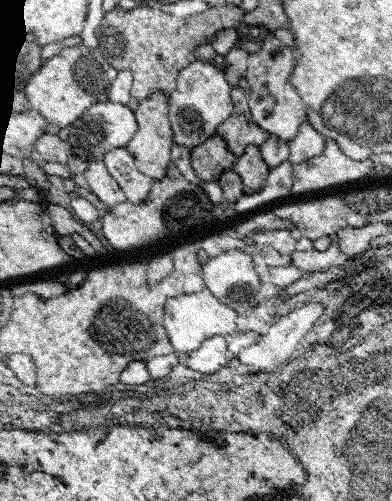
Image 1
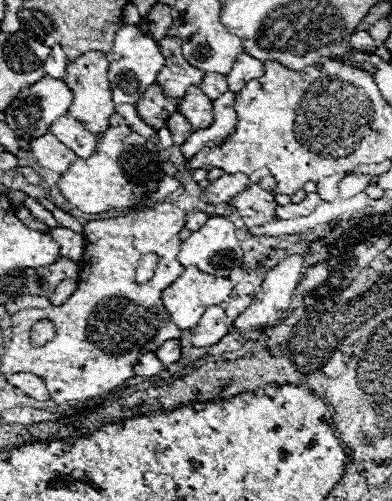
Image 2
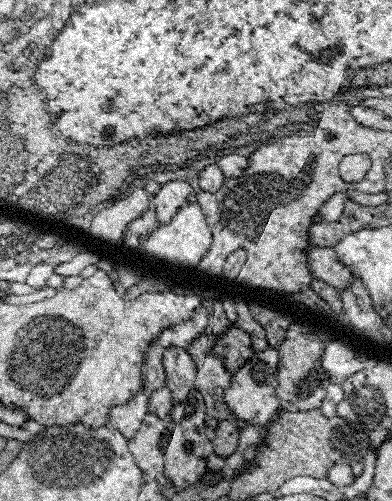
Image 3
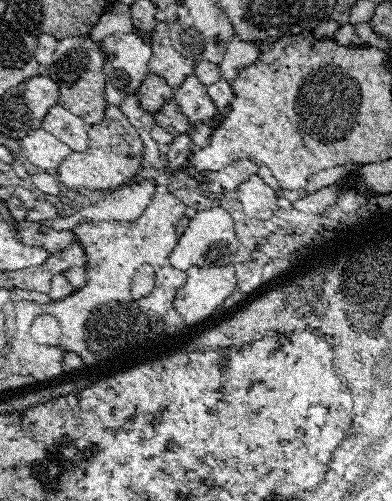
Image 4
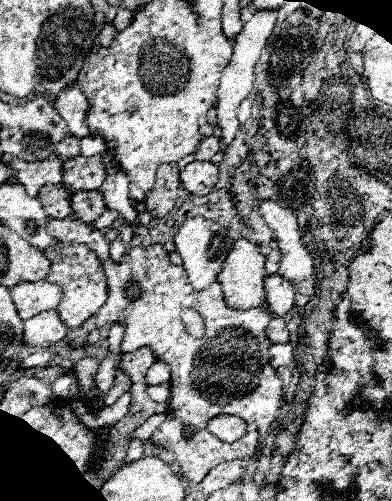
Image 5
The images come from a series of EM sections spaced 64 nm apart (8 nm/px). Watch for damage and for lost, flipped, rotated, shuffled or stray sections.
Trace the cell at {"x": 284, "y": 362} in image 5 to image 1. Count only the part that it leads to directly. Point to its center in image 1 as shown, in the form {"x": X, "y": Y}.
{"x": 137, "y": 374}

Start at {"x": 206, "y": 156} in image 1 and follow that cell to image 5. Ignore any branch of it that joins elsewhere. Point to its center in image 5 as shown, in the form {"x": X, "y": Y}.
{"x": 56, "y": 201}

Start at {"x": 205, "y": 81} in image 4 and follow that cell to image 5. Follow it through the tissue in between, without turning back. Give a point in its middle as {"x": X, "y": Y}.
{"x": 70, "y": 147}

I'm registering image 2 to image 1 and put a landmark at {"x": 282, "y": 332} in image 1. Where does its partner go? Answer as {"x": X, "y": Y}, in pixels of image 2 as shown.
{"x": 275, "y": 286}

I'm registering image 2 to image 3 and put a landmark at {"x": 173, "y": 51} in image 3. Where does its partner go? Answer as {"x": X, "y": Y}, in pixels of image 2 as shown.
{"x": 217, "y": 482}

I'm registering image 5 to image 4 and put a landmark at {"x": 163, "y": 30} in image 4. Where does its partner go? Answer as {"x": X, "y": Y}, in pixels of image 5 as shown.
{"x": 13, "y": 161}

